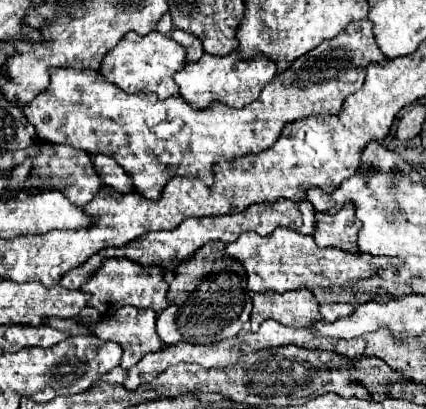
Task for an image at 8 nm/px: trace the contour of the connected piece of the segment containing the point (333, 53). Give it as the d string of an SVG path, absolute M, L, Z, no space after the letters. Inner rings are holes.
M363 18L359 22L351 22L351 32L343 32L331 40L325 40L309 54L291 62L291 66L285 72L275 74L275 78L265 84L257 100L253 100L243 108L231 108L225 106L223 102L213 102L209 108L199 110L187 104L179 96L159 100L153 92L129 94L119 86L115 86L113 82L107 82L107 78L97 70L51 68L49 88L37 94L29 104L25 104L23 114L35 126L37 136L41 140L51 144L69 144L89 154L105 154L113 158L119 166L127 170L127 174L131 174L133 186L141 196L149 200L157 200L163 186L173 176L201 176L207 184L211 184L213 182L211 168L221 156L231 160L247 152L263 152L265 148L273 146L275 138L279 138L285 124L297 118L307 118L311 114L339 114L343 100L363 86L365 68L371 62L385 62L385 60L387 56L381 54L373 36L373 22Z

